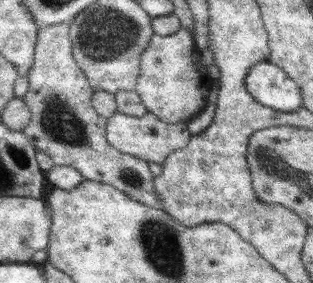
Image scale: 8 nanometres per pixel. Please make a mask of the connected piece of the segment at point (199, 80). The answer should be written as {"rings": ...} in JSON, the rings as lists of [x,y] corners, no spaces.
{"rings":[[[181,26],[169,36],[154,34],[140,54],[140,75],[134,88],[146,110],[167,123],[188,122],[196,116],[206,105],[213,81],[199,58],[194,38],[186,28]]]}

